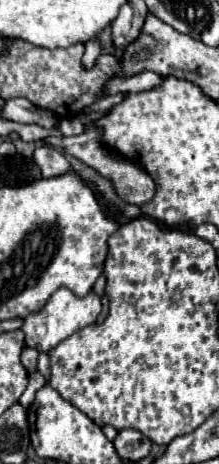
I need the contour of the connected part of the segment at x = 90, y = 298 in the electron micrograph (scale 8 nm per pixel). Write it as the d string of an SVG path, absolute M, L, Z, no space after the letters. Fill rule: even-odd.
M61 288L59 292L55 292L51 296L51 300L47 302L47 306L43 308L43 312L39 314L31 314L23 320L23 326L21 330L25 332L25 344L31 346L31 348L39 348L41 352L47 352L51 348L55 348L61 340L65 340L67 336L71 336L73 332L93 324L97 320L101 312L101 300L99 296L91 290L87 296L75 296L69 288Z

